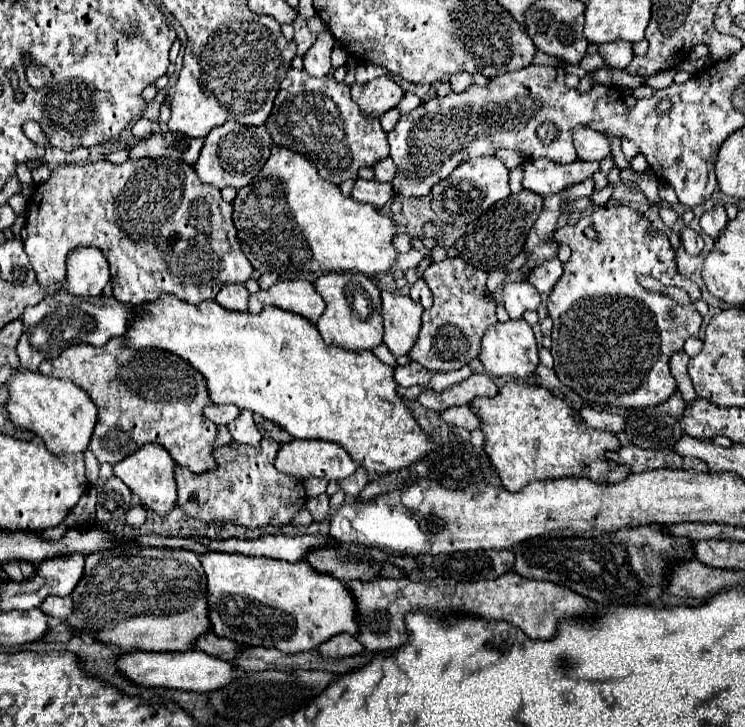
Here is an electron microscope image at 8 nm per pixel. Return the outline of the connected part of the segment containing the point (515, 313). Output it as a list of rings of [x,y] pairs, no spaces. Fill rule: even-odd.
[[[528,280],[504,286],[504,308],[510,318],[522,318],[526,310],[538,310],[538,306],[540,294]]]

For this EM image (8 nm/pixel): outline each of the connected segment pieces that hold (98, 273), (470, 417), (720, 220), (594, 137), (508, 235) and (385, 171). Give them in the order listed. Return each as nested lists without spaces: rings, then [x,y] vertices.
[[[78,246],[68,258],[66,290],[72,296],[100,296],[102,288],[110,282],[110,268],[104,254],[94,246]]]
[[[454,406],[448,408],[440,414],[448,424],[452,426],[462,426],[466,430],[478,430],[480,428],[480,418],[470,410],[470,406]]]
[[[714,206],[712,210],[704,212],[700,218],[702,230],[712,238],[718,238],[726,230],[726,224],[728,224],[728,216],[726,216],[724,206]]]
[[[578,128],[574,132],[574,144],[578,158],[584,162],[602,162],[612,154],[610,140],[600,132],[592,132],[590,128]]]
[[[522,190],[518,194],[510,194],[502,204],[494,204],[478,220],[470,222],[466,232],[454,242],[454,246],[436,246],[430,250],[428,258],[432,262],[440,262],[440,260],[448,258],[448,252],[452,250],[458,258],[462,258],[464,262],[468,262],[474,268],[480,268],[484,272],[504,268],[514,256],[518,256],[522,252],[526,236],[544,208],[542,200],[544,198],[540,198],[540,194],[536,194],[532,190]]]
[[[384,158],[384,160],[380,160],[380,162],[374,166],[374,174],[376,174],[376,180],[378,180],[378,182],[388,182],[388,184],[392,184],[396,172],[398,172],[398,170],[396,170],[396,164],[394,164],[390,158]]]

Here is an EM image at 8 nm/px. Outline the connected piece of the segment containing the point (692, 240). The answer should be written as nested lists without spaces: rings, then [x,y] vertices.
[[[684,228],[684,232],[680,234],[680,238],[682,238],[682,244],[684,244],[684,248],[686,248],[686,252],[688,252],[690,256],[700,256],[700,254],[702,254],[702,250],[704,250],[704,240],[702,240],[702,236],[696,234],[692,228]]]

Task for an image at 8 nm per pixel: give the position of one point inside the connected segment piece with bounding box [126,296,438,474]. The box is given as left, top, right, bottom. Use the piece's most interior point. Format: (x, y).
(274, 364)

